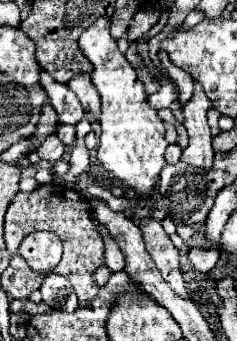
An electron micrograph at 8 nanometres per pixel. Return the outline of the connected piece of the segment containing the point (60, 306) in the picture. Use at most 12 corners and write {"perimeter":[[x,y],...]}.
{"perimeter":[[48,274],[42,300],[56,310],[74,312],[78,300],[72,284]]}

